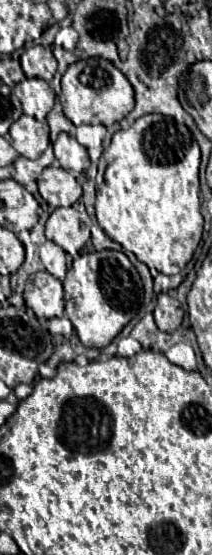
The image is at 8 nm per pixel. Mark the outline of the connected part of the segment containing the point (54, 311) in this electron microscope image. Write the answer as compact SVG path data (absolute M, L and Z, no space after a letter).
M47 271L33 273L27 279L25 291L25 305L33 309L33 313L41 319L51 319L51 317L63 317L65 309L65 299L63 299L63 285L59 279L55 279Z

